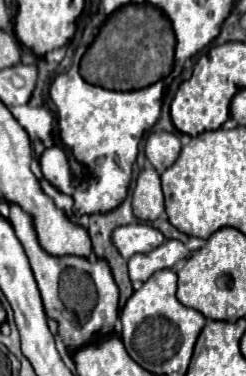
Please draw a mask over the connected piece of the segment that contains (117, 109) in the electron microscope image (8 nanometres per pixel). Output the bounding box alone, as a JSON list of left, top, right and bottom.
[49,51,165,216]

